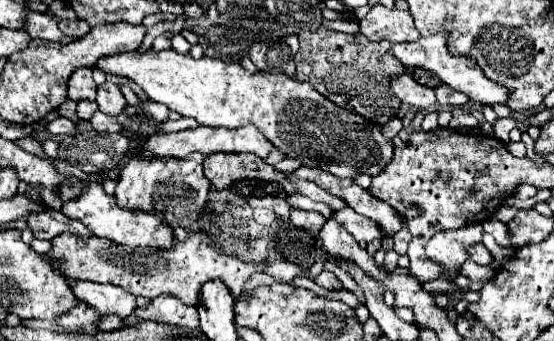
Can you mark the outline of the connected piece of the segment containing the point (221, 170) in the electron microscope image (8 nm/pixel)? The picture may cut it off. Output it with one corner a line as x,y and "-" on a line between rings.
214,153
204,157
204,175
216,189
226,189
234,181
262,179
280,183
286,193
296,193
296,187
288,181
286,173
276,171
264,159
250,153

